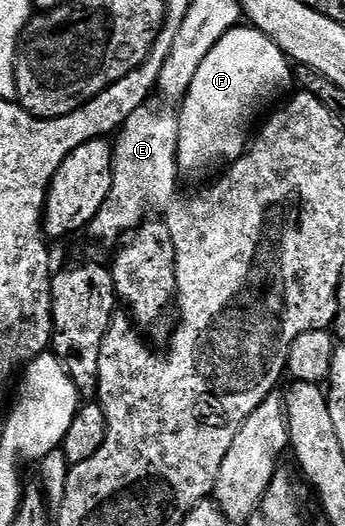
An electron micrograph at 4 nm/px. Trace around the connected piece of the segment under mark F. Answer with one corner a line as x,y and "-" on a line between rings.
252,25
233,27
217,42
215,49
203,57
203,65
199,65
191,89
180,100
180,174
185,179
197,179
208,171
220,172
244,155
251,142
251,132
258,122
257,114
264,107
272,108
280,95
288,96
294,90
292,87
295,87
295,71
279,45

